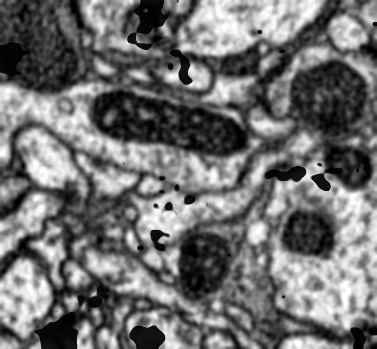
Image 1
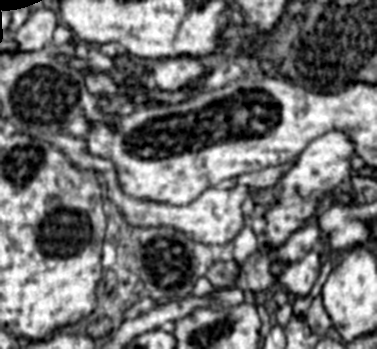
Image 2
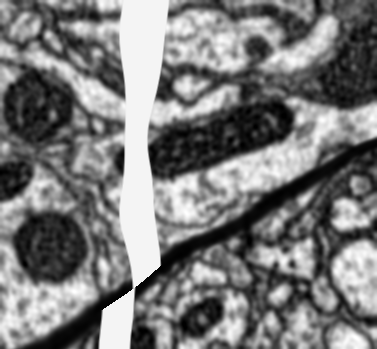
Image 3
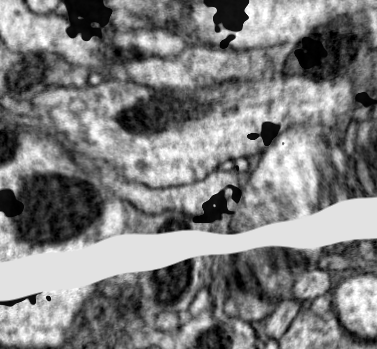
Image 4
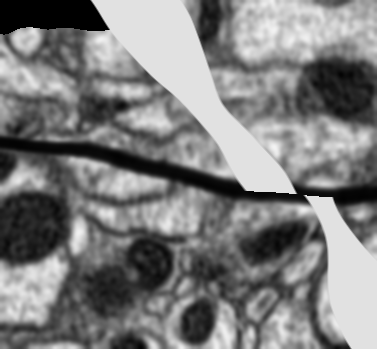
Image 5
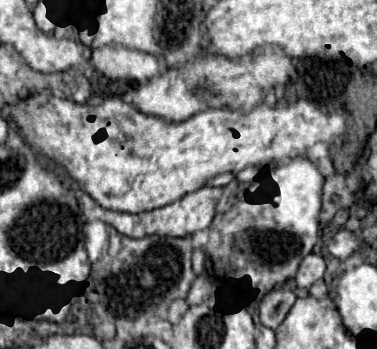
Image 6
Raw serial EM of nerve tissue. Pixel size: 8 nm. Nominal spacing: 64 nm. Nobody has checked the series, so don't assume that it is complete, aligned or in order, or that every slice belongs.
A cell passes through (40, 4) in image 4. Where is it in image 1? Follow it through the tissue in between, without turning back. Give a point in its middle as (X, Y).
(346, 33)

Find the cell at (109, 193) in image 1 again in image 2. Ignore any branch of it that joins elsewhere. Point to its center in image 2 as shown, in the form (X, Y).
(268, 178)

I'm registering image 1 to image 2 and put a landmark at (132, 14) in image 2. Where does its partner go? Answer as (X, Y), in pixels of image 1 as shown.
(241, 13)

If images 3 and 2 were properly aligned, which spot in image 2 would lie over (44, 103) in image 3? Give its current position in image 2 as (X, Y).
(50, 89)

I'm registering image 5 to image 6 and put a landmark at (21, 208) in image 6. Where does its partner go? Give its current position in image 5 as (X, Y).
(0, 201)

